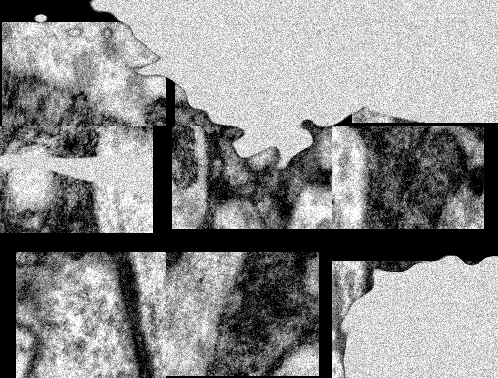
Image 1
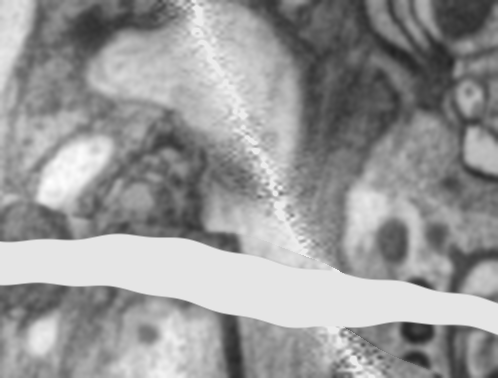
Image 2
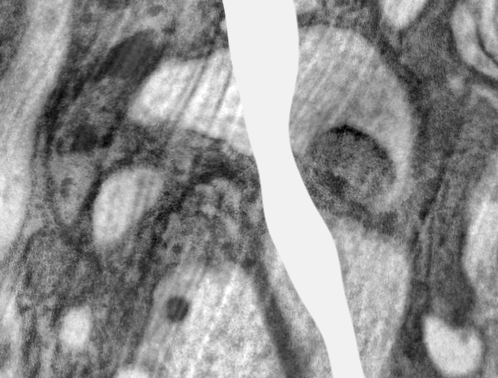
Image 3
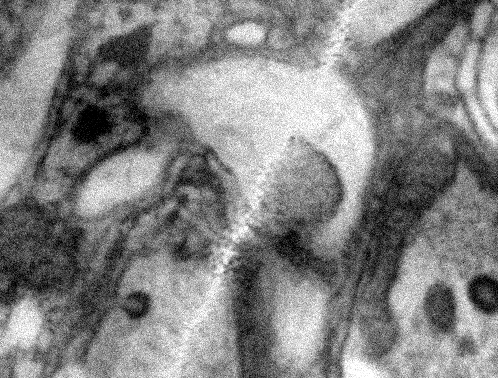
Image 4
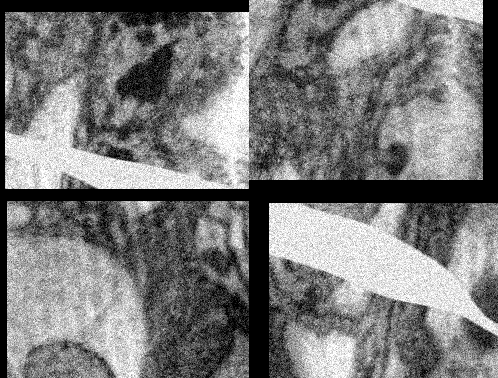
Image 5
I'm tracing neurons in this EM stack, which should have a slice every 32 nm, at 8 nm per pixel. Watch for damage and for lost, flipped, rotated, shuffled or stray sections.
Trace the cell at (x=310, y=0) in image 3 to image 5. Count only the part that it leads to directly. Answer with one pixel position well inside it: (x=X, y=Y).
(x=16, y=215)

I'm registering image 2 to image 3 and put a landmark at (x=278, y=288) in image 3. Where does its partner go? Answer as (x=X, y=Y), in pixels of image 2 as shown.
(x=245, y=329)

